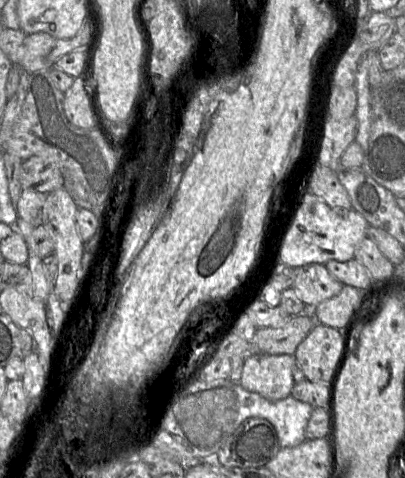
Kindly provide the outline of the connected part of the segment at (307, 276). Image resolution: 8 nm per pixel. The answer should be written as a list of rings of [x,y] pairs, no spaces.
[[[323,264],[295,268],[293,287],[306,307],[316,307],[340,293],[344,285]]]

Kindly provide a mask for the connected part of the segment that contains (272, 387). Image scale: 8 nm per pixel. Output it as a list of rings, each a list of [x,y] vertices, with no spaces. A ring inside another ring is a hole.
[[[256,353],[244,359],[240,384],[270,401],[290,396],[294,384],[305,379],[294,355]]]

